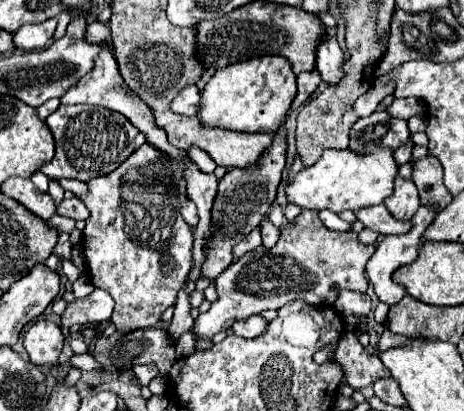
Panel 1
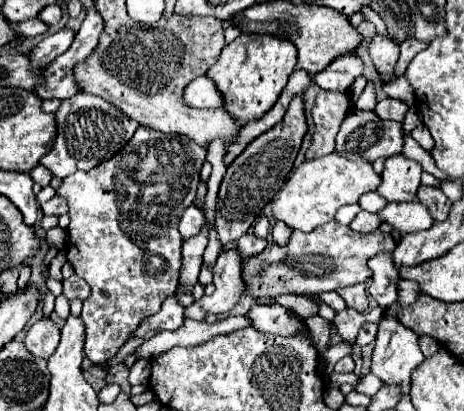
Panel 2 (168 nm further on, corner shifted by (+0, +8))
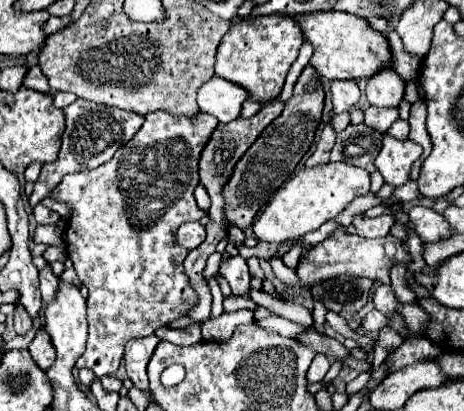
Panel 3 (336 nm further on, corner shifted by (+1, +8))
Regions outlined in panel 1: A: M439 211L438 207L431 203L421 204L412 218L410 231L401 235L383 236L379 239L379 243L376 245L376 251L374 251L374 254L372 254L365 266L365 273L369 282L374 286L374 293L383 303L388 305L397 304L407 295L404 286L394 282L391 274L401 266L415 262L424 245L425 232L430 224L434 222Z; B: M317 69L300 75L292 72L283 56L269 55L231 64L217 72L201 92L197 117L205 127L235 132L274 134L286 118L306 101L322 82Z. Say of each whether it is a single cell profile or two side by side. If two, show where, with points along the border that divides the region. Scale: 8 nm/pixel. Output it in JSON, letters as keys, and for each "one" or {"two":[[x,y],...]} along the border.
{"A":"one","B":{"two":[[297,75],[296,93],[289,107],[290,111]]}}

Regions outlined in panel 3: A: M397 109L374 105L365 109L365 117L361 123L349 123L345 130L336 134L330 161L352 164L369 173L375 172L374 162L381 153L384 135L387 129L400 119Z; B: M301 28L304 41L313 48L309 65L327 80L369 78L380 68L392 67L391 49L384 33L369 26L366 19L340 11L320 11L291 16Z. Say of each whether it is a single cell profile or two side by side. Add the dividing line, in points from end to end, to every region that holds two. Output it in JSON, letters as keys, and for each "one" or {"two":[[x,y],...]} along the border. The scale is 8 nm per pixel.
{"A":{"two":[[363,120],[373,128],[383,135]]},"B":"one"}

